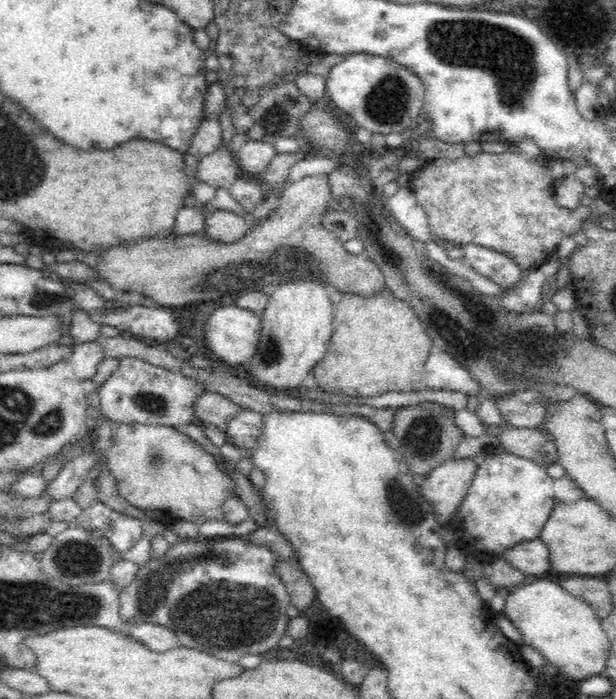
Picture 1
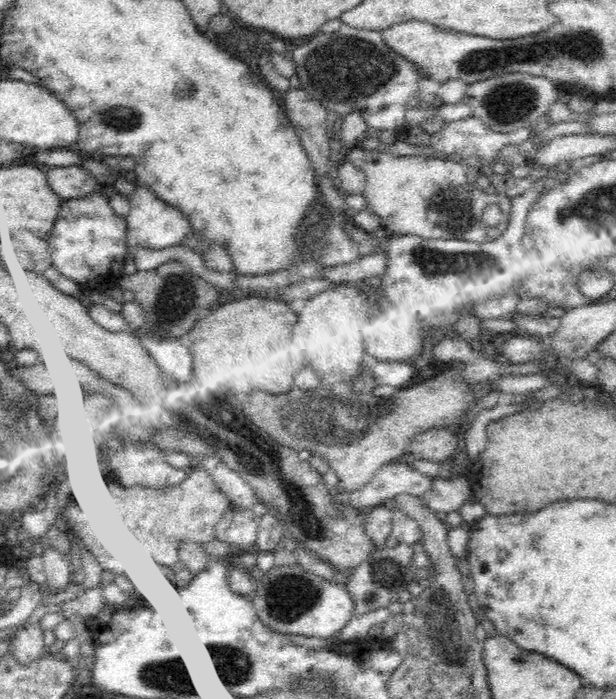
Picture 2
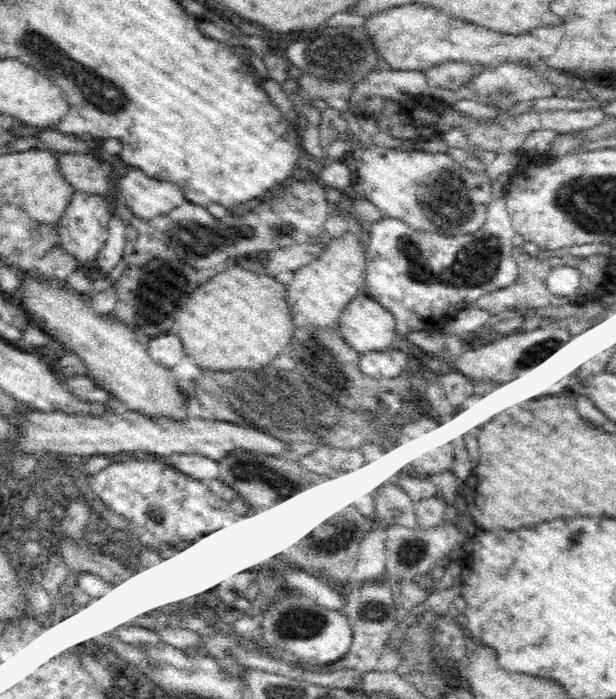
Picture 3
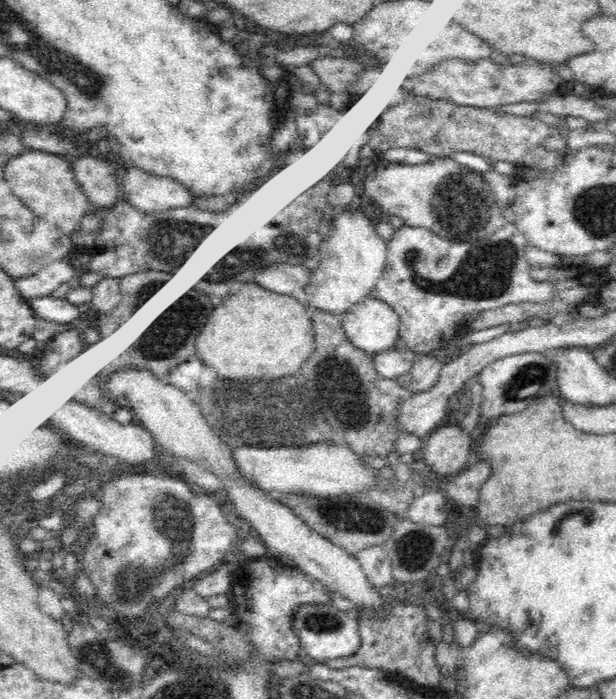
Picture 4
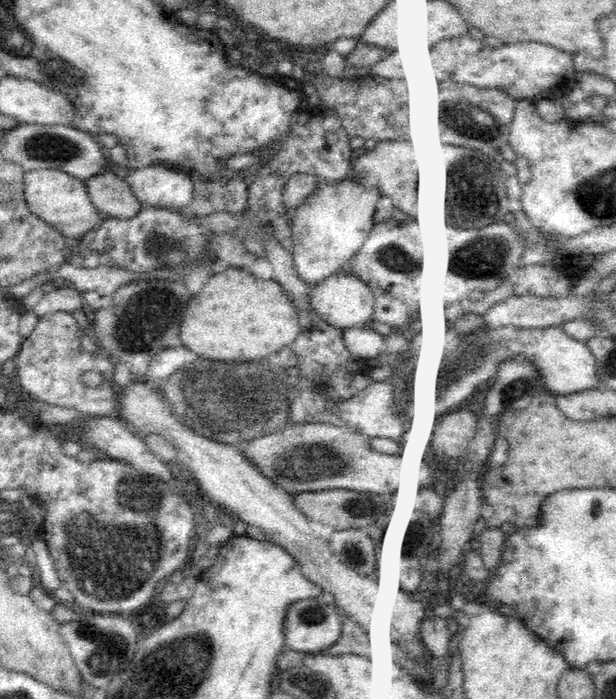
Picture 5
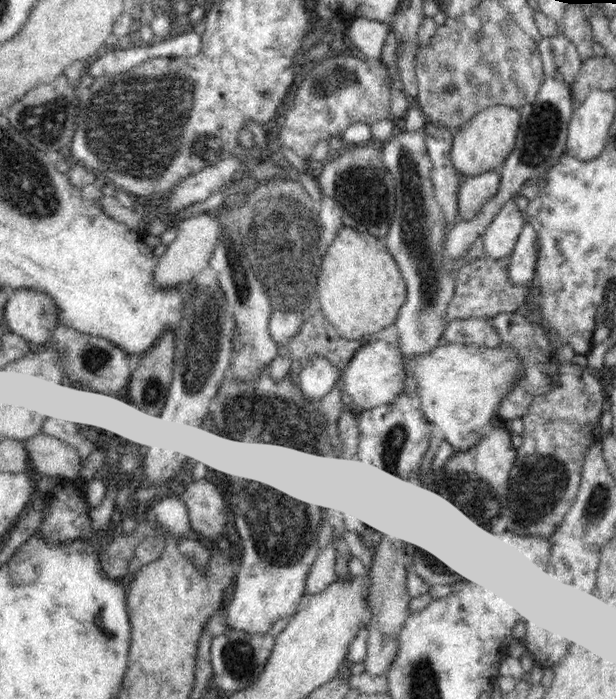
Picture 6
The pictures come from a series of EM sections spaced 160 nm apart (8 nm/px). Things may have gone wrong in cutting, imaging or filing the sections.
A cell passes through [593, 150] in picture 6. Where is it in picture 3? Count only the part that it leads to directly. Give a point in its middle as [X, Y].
[9, 87]

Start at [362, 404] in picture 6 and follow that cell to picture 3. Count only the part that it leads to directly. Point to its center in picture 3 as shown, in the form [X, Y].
[368, 327]

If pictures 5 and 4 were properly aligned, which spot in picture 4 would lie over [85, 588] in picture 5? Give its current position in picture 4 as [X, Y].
[108, 600]

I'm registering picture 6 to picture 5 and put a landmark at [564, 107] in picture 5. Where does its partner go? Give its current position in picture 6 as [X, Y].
[509, 646]

